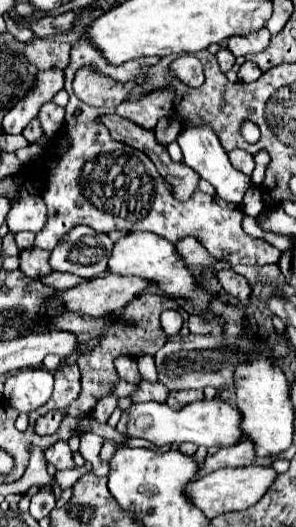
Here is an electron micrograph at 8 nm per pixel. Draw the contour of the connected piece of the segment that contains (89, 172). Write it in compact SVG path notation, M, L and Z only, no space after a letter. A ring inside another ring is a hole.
M80 40L72 46L70 52L70 64L64 70L66 74L66 90L70 94L68 106L66 106L66 118L62 126L62 136L68 140L68 148L62 152L54 152L52 146L56 146L54 138L42 136L36 146L44 148L46 152L34 160L34 164L22 166L16 176L24 182L32 180L40 188L40 196L46 202L48 208L48 220L42 228L42 232L36 234L34 246L44 250L54 250L56 242L74 226L88 224L96 232L134 232L134 230L146 230L154 232L158 236L164 236L170 242L176 242L184 236L196 236L202 246L222 262L228 262L230 266L248 264L248 266L264 266L264 264L278 264L280 250L274 248L266 240L256 240L248 236L242 230L242 208L212 198L204 192L196 192L190 202L178 202L172 196L172 190L166 180L156 172L150 158L130 148L122 142L116 142L108 128L100 122L102 114L136 114L136 116L150 116L150 118L164 118L168 112L172 112L172 102L176 88L168 86L162 90L148 92L146 96L138 100L126 100L126 104L120 104L118 108L90 108L82 100L78 100L72 92L74 72L86 65L91 65L98 72L114 78L116 82L128 82L144 74L145 66L156 65L160 62L158 56L132 59L114 67L106 61L98 48L90 44L90 40ZM76 110L80 110L80 116L76 116Z

